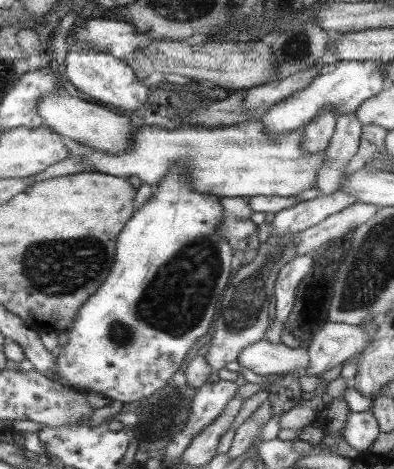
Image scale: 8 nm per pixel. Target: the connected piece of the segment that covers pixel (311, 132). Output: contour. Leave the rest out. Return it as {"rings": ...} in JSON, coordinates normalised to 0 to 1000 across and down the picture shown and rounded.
{"rings":[[[830,228],[764,275],[764,284],[772,288],[764,309],[772,311],[774,326],[789,330],[789,326],[827,318],[848,288],[855,254],[855,241],[843,230]]]}

